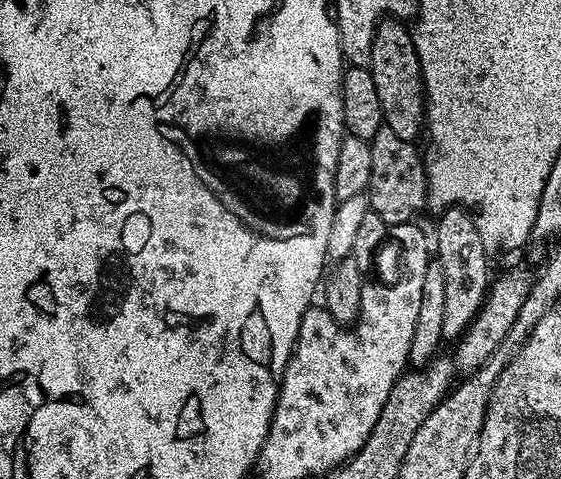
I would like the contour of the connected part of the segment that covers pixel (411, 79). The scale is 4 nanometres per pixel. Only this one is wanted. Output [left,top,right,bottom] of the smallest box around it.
[368,17,425,140]

